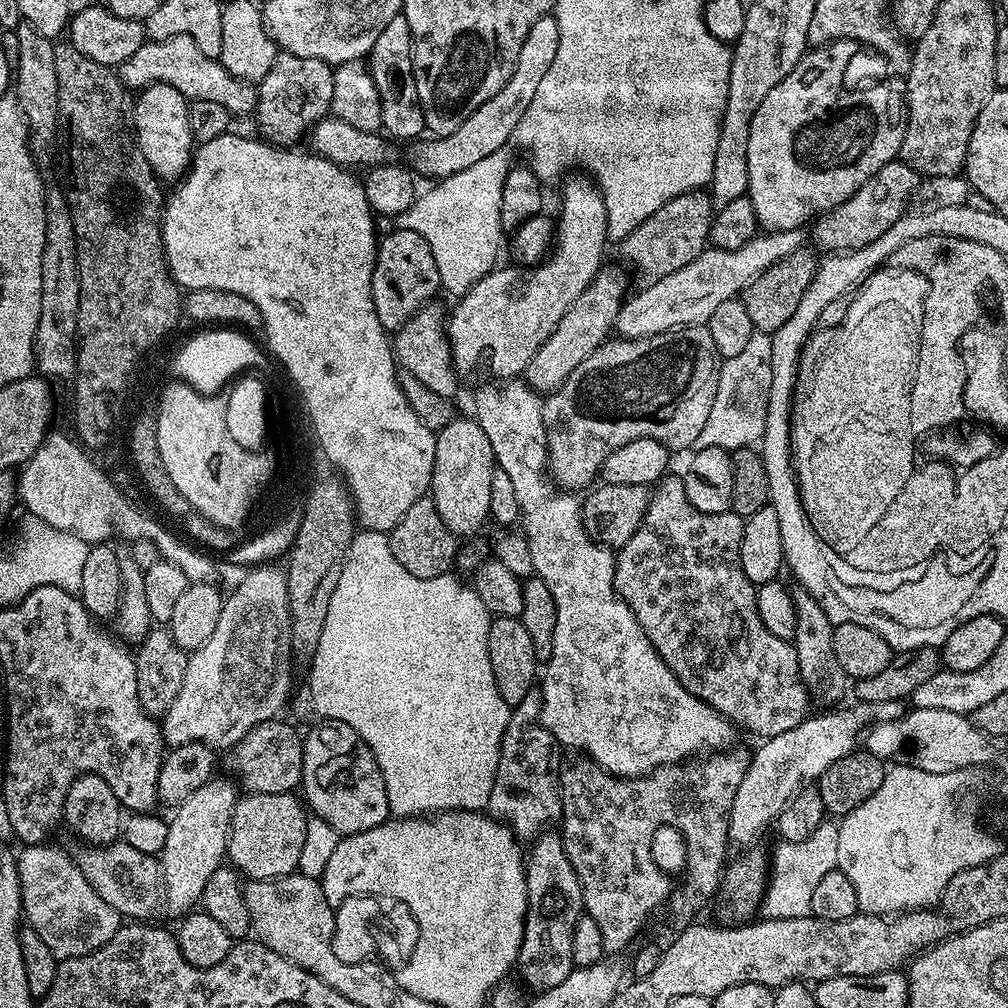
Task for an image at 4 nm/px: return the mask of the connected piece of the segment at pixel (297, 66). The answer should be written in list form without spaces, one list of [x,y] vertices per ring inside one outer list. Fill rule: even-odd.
[[[281,51],[274,66],[270,66],[270,74],[266,74],[266,78],[262,78],[256,88],[254,119],[260,123],[259,135],[269,144],[295,145],[295,140],[303,132],[305,135],[312,125],[331,113],[333,94],[333,65],[318,58],[298,58],[294,54]]]

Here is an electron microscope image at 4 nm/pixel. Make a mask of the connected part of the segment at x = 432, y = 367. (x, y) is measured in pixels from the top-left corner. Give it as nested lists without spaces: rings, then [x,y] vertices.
[[[429,302],[414,313],[400,328],[395,329],[394,339],[391,341],[392,351],[397,365],[403,371],[414,374],[426,390],[434,390],[442,398],[452,400],[456,392],[456,363],[452,361],[452,347],[448,341],[448,326],[446,312]]]

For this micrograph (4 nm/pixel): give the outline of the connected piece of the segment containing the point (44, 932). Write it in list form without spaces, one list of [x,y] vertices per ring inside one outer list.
[[[43,843],[36,845],[25,845],[17,853],[17,862],[16,869],[19,874],[19,888],[20,888],[20,903],[21,911],[27,925],[32,928],[36,934],[41,935],[42,942],[45,942],[46,946],[50,947],[50,952],[54,954],[57,958],[57,961],[68,960],[70,957],[80,957],[82,954],[88,954],[93,952],[94,949],[98,949],[101,946],[105,945],[106,942],[110,940],[117,932],[117,930],[122,926],[122,918],[119,916],[116,910],[112,906],[107,905],[101,897],[99,897],[98,892],[94,890],[92,886],[87,882],[85,876],[76,866],[75,859],[68,853],[64,854],[62,851],[50,846],[51,844]]]

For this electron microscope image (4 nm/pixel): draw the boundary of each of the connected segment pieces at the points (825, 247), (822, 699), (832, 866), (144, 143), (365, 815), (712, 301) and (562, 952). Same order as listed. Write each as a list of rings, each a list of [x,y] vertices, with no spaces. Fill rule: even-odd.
[[[897,158],[890,161],[886,166],[882,166],[882,170],[878,170],[878,174],[871,176],[846,202],[829,209],[828,214],[817,219],[819,221],[812,230],[812,236],[810,232],[811,241],[813,238],[815,244],[822,249],[822,252],[835,252],[838,254],[868,246],[883,232],[890,230],[890,227],[894,226],[894,222],[898,222],[898,218],[906,215],[910,208],[910,201],[920,187],[921,179],[920,173],[915,172],[910,166],[906,166],[903,160]]]
[[[799,586],[791,589],[792,601],[794,602],[794,638],[791,640],[796,657],[798,658],[798,670],[802,682],[808,691],[808,699],[813,705],[828,704],[824,706],[836,706],[841,703],[840,699],[844,695],[849,695],[850,678],[846,670],[838,663],[838,657],[834,654],[834,627],[832,620],[827,616],[827,612],[810,594],[810,590]]]
[[[830,820],[821,823],[802,842],[779,841],[770,856],[769,880],[761,900],[761,913],[767,918],[802,918],[811,915],[811,895],[819,879],[837,869],[838,826]]]
[[[151,84],[149,88],[141,88],[135,97],[130,123],[134,129],[136,145],[161,181],[179,181],[192,162],[194,141],[190,130],[189,103],[182,94],[178,94],[178,90],[174,90],[174,86],[165,84]]]
[[[337,720],[320,722],[317,728],[310,729],[304,736],[303,792],[307,807],[322,817],[341,837],[370,830],[390,816],[386,782],[370,746],[366,746],[366,742],[357,732],[350,730],[350,726]]]
[[[795,228],[757,234],[750,242],[746,242],[746,246],[738,246],[738,250],[722,250],[711,246],[705,248],[702,254],[698,254],[698,258],[694,258],[694,262],[686,262],[682,270],[674,270],[674,274],[666,274],[666,278],[658,278],[658,282],[636,290],[640,292],[633,291],[618,310],[615,335],[626,340],[637,340],[663,332],[674,332],[678,328],[707,325],[710,314],[714,314],[714,309],[722,306],[722,302],[737,299],[744,289],[750,286],[750,282],[758,278],[758,274],[770,270],[770,266],[774,266],[780,260],[785,260],[790,254],[801,251],[805,247],[804,238],[806,242],[805,233]]]
[[[545,830],[531,841],[530,848],[532,848],[532,854],[530,852],[527,855],[524,869],[527,882],[527,918],[524,920],[522,946],[517,949],[516,970],[525,984],[532,989],[530,991],[539,994],[564,982],[575,968],[574,928],[585,911],[581,882],[578,880],[578,874],[574,874],[574,866],[570,866],[570,858],[566,858],[561,833],[556,830]]]

